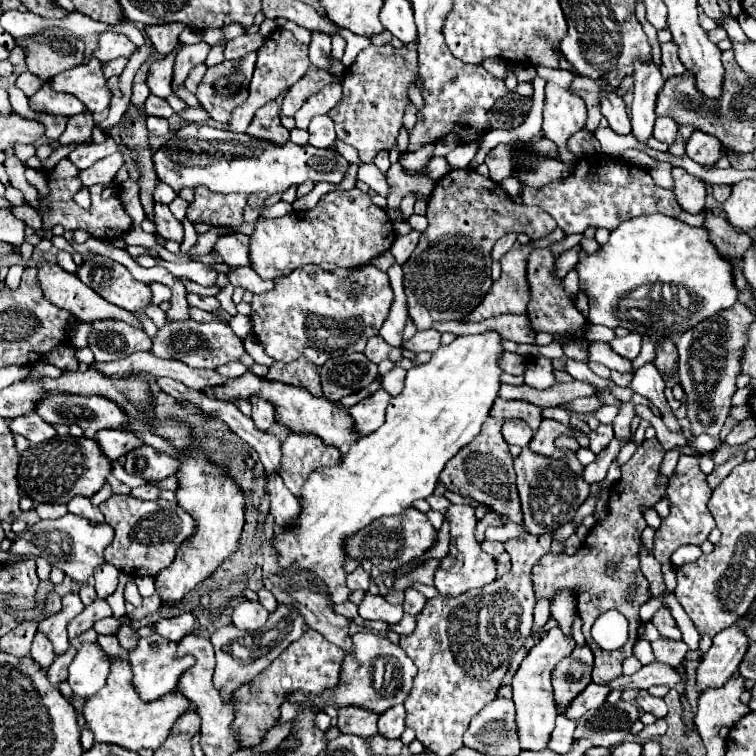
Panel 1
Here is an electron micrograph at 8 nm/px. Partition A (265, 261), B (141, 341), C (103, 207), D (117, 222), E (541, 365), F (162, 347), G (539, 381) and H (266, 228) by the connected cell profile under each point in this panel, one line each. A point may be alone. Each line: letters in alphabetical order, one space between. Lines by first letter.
A H
B
C D
E G
F

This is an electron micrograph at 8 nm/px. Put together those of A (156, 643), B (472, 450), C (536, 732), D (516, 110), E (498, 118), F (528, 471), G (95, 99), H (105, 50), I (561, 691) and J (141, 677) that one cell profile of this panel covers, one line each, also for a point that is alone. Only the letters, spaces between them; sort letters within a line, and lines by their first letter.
A J
B
C
D E
F
G
H
I

